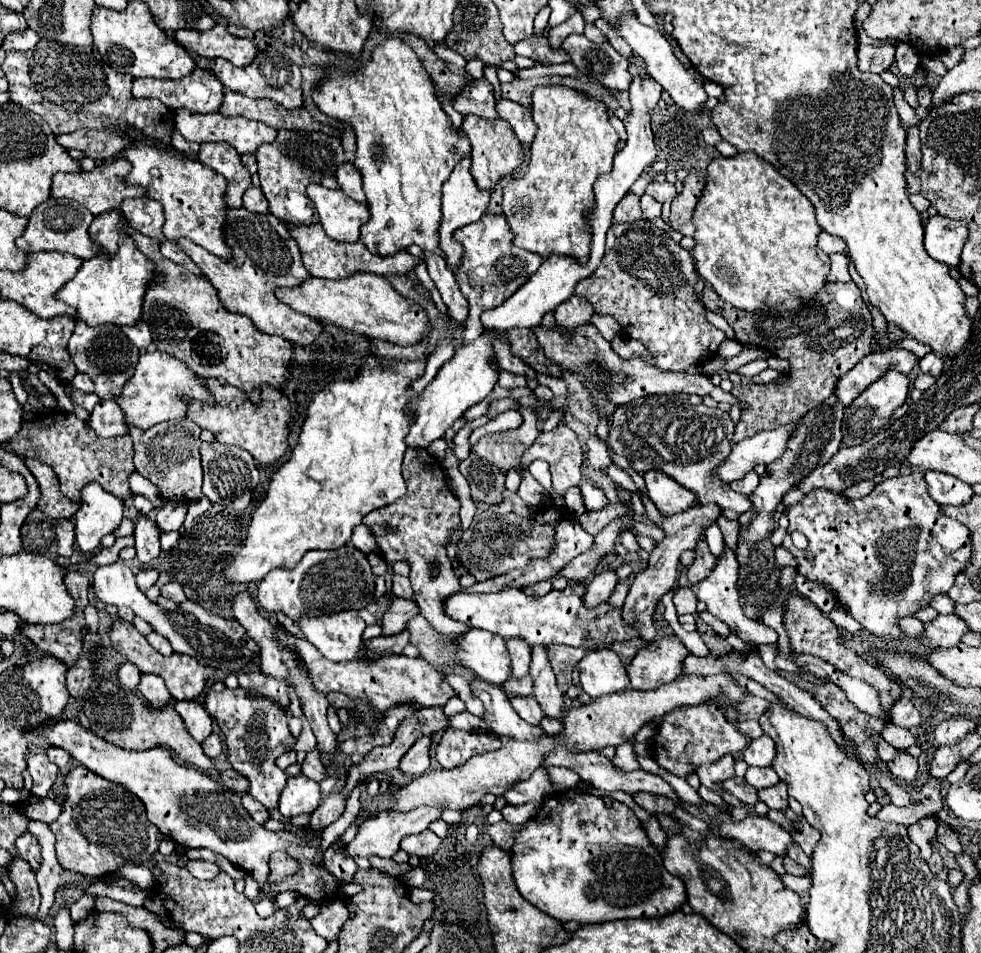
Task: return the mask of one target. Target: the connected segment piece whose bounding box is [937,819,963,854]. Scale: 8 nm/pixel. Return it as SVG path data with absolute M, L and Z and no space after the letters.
M937 819L937 822L937 837L939 842L953 854L960 853L963 849L958 839L958 835L950 827L948 827L943 820Z

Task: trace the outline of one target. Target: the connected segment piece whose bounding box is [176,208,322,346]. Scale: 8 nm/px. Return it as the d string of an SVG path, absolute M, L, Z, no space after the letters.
M228 208L222 230L224 230L224 240L232 250L232 260L222 260L220 256L206 252L192 240L176 240L176 242L198 264L202 274L212 282L212 286L218 290L218 296L222 298L222 304L230 312L248 316L260 332L282 336L292 344L304 344L304 346L312 344L318 338L318 332L322 330L318 320L296 314L274 296L274 290L278 286L292 288L302 284L306 276L310 276L302 266L300 250L296 242L290 238L286 224L282 224L282 220L278 220L270 212L256 214L248 212L246 208L236 208L236 210Z

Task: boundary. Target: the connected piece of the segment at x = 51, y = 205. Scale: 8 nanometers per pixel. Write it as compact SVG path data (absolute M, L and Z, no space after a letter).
M48 198L30 214L28 226L22 232L22 236L16 240L16 244L24 252L62 252L62 254L74 254L82 260L88 260L98 252L98 246L88 236L88 226L92 218L94 216L78 202Z

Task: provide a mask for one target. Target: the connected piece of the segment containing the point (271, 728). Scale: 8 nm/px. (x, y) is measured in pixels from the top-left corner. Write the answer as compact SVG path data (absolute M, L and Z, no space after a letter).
M244 688L206 694L204 702L210 716L220 726L220 732L226 736L228 762L236 772L242 772L250 780L250 794L266 806L266 810L274 810L278 806L278 796L286 786L288 776L276 766L276 758L284 754L288 748L296 744L296 738L290 734L286 724L286 712L278 708L278 704L270 704L270 700L258 700L258 696L250 696Z

